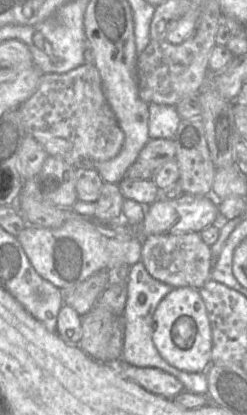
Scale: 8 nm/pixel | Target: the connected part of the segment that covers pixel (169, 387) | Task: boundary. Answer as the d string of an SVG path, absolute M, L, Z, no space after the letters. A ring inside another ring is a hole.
M121 361L119 370L125 378L138 383L150 393L167 399L173 399L185 390L179 379L159 368L136 367Z

